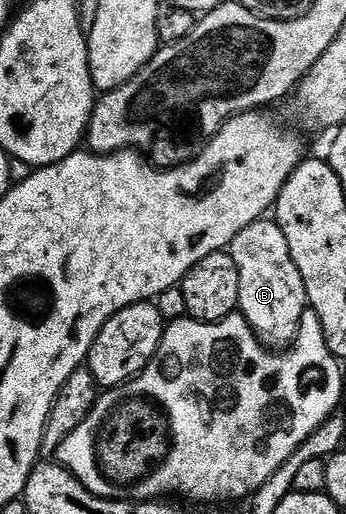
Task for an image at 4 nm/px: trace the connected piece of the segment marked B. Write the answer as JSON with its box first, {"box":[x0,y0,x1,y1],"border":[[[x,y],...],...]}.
{"box":[229,219,308,351],"border":[[[271,219],[254,221],[233,238],[229,252],[239,280],[238,312],[264,345],[275,351],[288,348],[299,334],[299,320],[303,318],[308,303],[301,271],[297,271],[297,263],[293,263],[281,227]]]}

